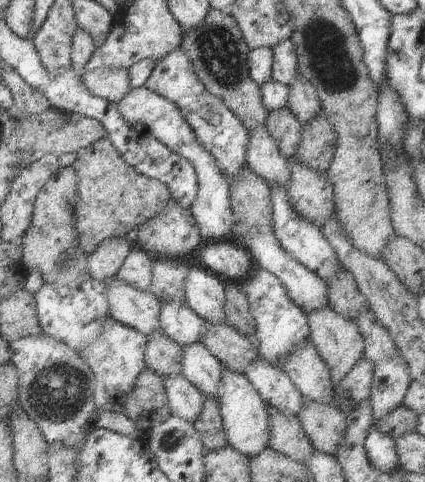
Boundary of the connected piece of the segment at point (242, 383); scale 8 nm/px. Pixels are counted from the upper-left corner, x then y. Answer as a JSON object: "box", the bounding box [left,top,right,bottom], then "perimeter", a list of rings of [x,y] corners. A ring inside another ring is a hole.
{"box":[217,366,269,457],"perimeter":[[[226,366],[221,371],[221,391],[217,397],[226,443],[244,457],[257,455],[269,446],[269,419],[266,404],[247,377]]]}

